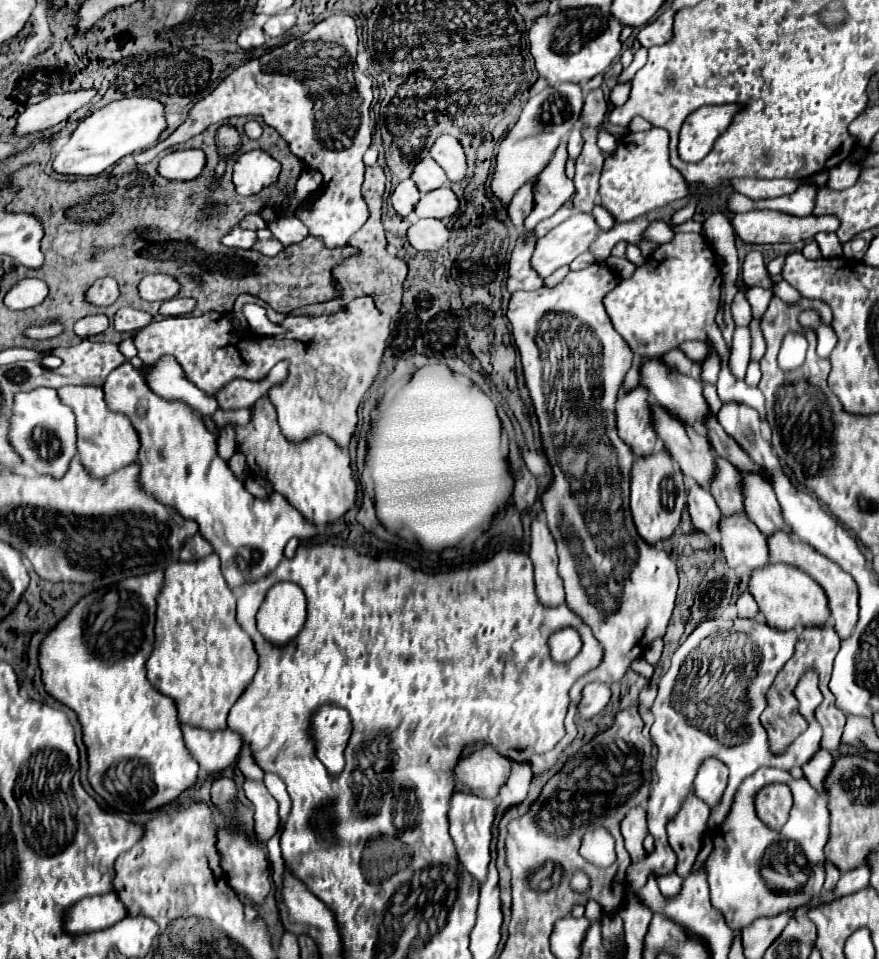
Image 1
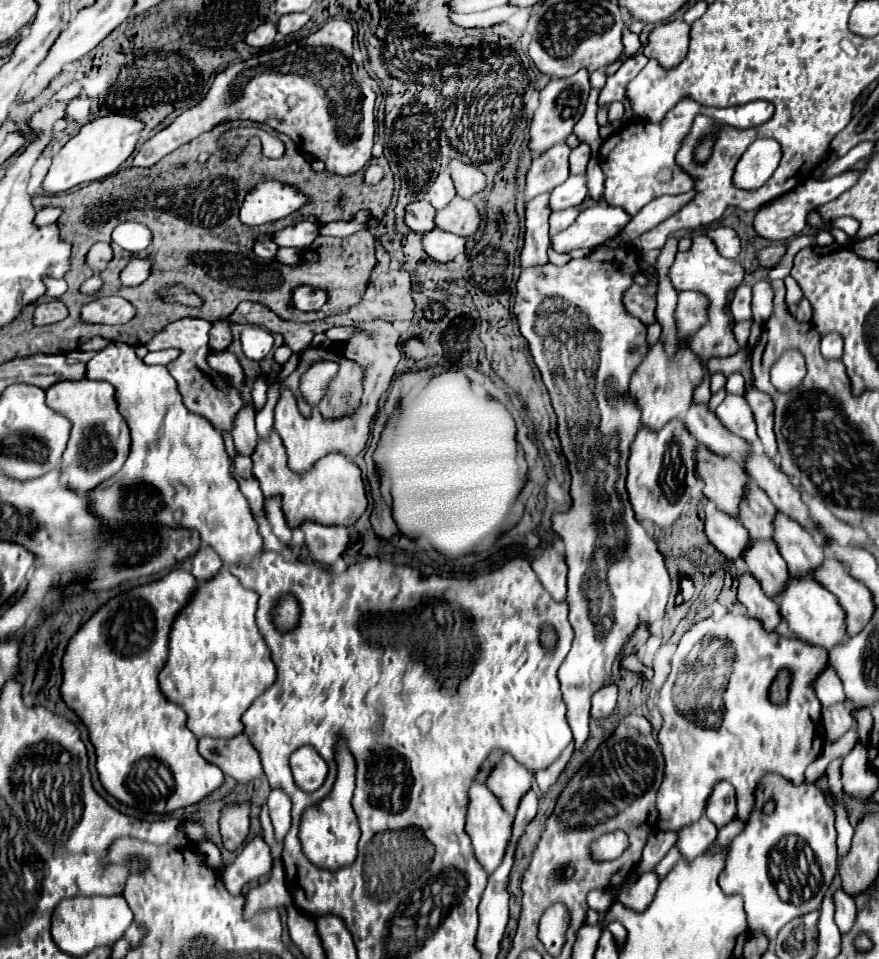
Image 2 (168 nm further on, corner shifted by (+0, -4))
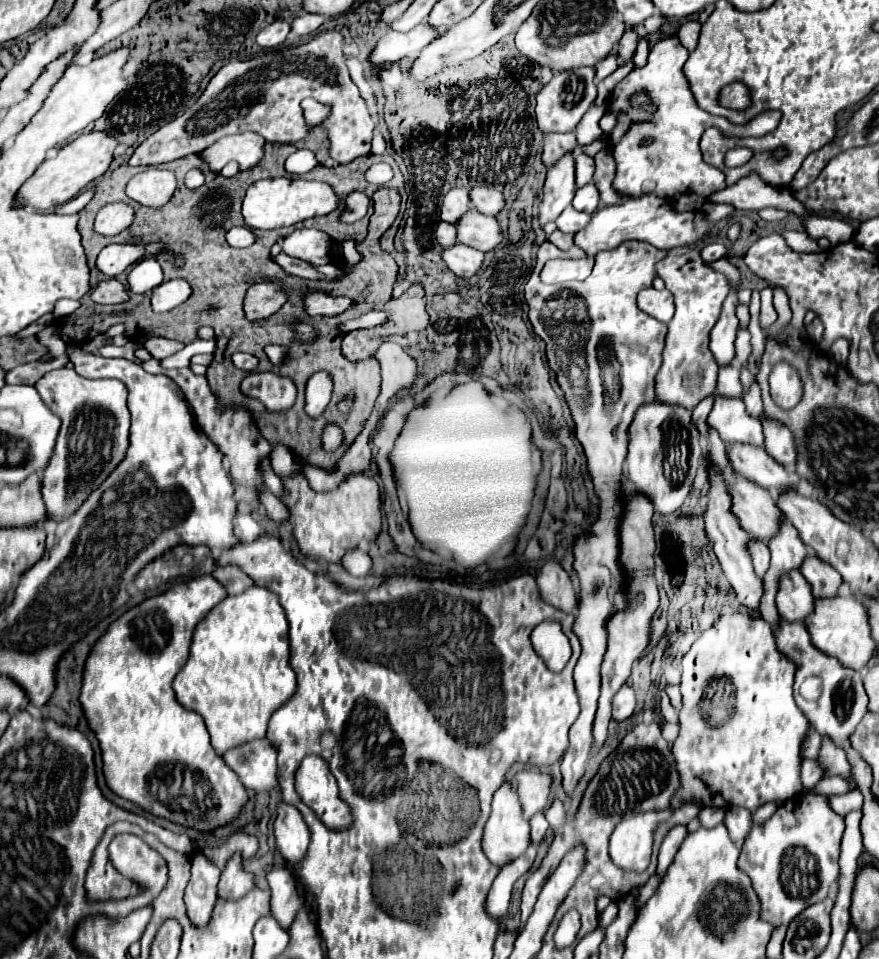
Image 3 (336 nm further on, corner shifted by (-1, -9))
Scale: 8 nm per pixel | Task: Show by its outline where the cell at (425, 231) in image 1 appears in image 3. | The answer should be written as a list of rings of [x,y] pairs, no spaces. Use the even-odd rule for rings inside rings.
[[[456,242],[454,246],[442,248],[442,260],[456,276],[470,278],[482,268],[484,254],[470,248],[470,246],[464,246],[464,244]]]

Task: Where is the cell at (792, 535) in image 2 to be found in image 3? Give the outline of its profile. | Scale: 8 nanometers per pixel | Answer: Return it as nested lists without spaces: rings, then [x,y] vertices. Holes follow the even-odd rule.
[[[810,554],[810,558],[806,558],[806,562],[802,562],[800,574],[806,578],[806,582],[810,582],[812,594],[816,598],[834,596],[842,582],[840,574],[832,566],[828,566],[820,558],[816,558],[814,554]]]

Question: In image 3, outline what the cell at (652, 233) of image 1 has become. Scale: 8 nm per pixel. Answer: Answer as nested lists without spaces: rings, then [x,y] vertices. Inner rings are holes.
[[[708,244],[708,246],[704,246],[704,248],[700,250],[700,256],[702,256],[704,262],[714,262],[714,260],[726,256],[726,254],[728,254],[728,250],[726,250],[726,246],[722,246],[722,244]]]

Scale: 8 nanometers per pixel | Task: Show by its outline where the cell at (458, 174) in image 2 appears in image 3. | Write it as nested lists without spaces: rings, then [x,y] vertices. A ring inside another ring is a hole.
[[[474,186],[470,190],[470,202],[482,214],[496,214],[504,206],[504,196],[496,186]]]

